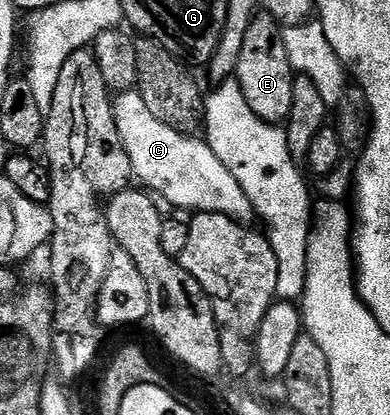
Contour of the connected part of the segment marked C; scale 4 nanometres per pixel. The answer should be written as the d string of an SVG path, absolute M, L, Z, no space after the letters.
M137 89L119 93L113 99L114 115L116 116L116 128L120 128L120 140L124 140L124 148L128 152L128 160L132 160L134 178L137 179L147 191L153 192L159 199L167 198L174 206L189 212L201 212L204 214L223 214L229 218L235 218L237 222L249 223L255 217L254 208L248 196L244 194L244 188L220 164L216 152L201 137L181 134L176 128L168 128L168 124L160 124L152 112L148 112L148 104L144 104L141 94Z

